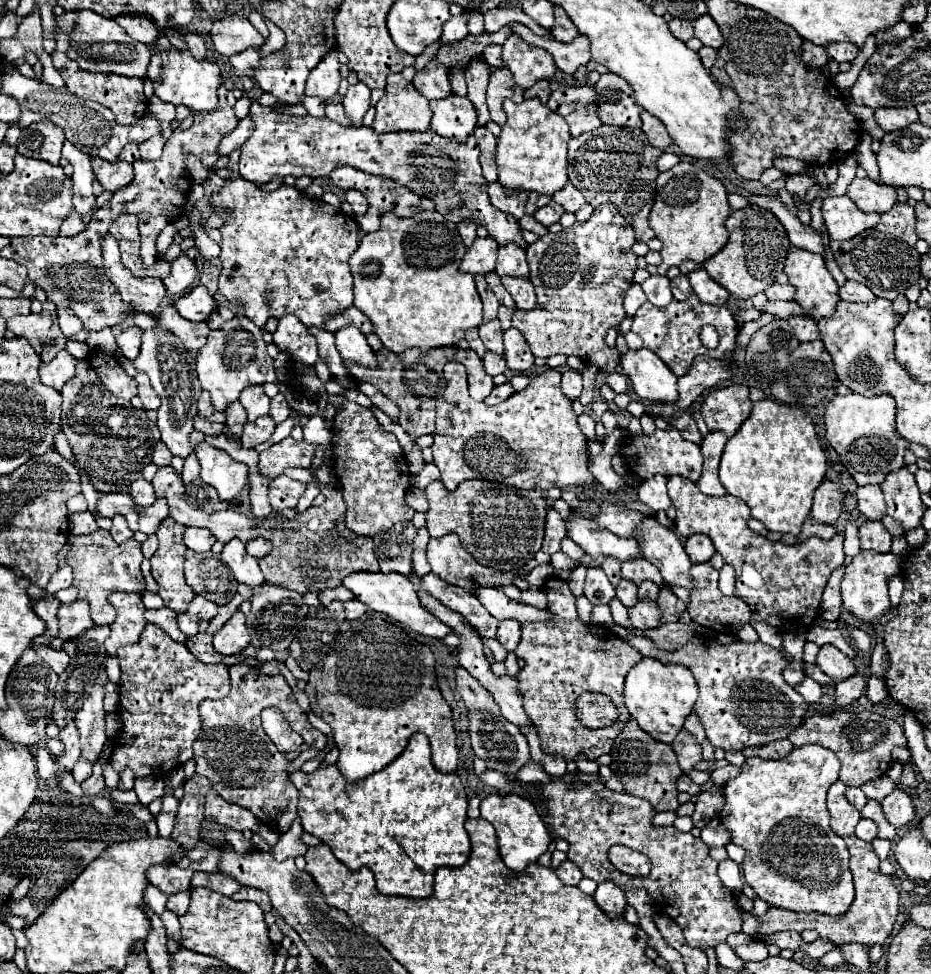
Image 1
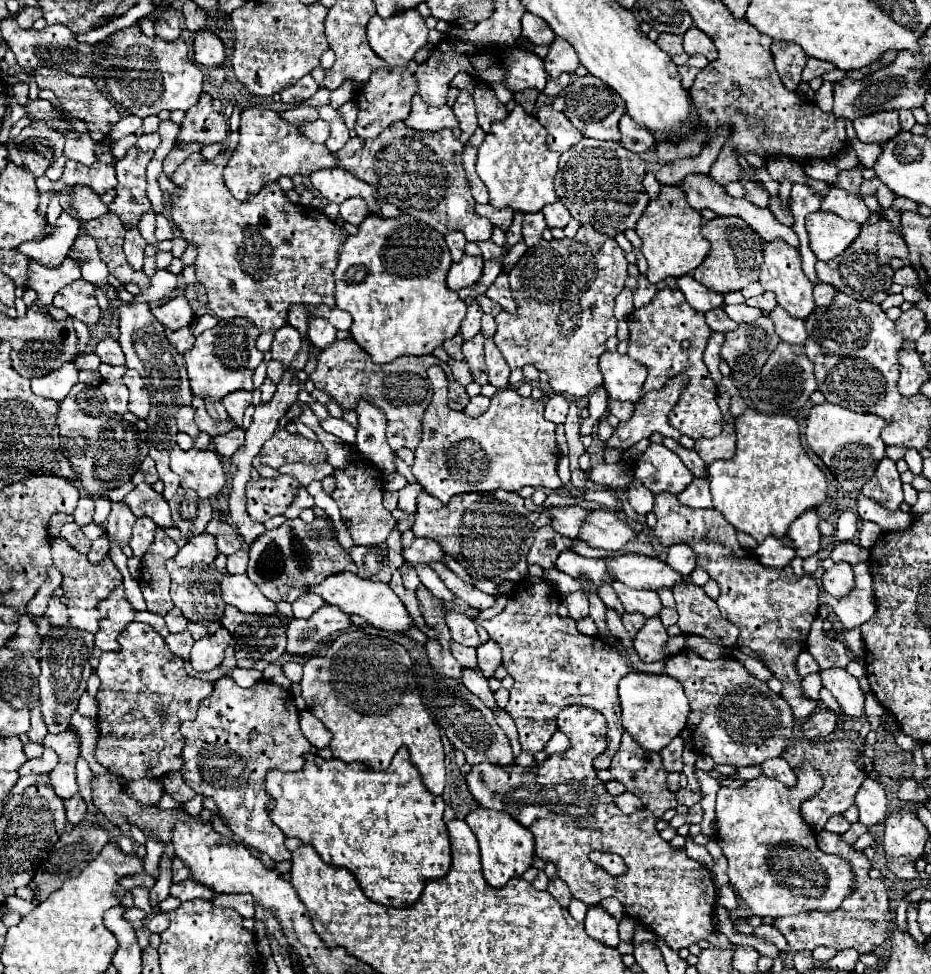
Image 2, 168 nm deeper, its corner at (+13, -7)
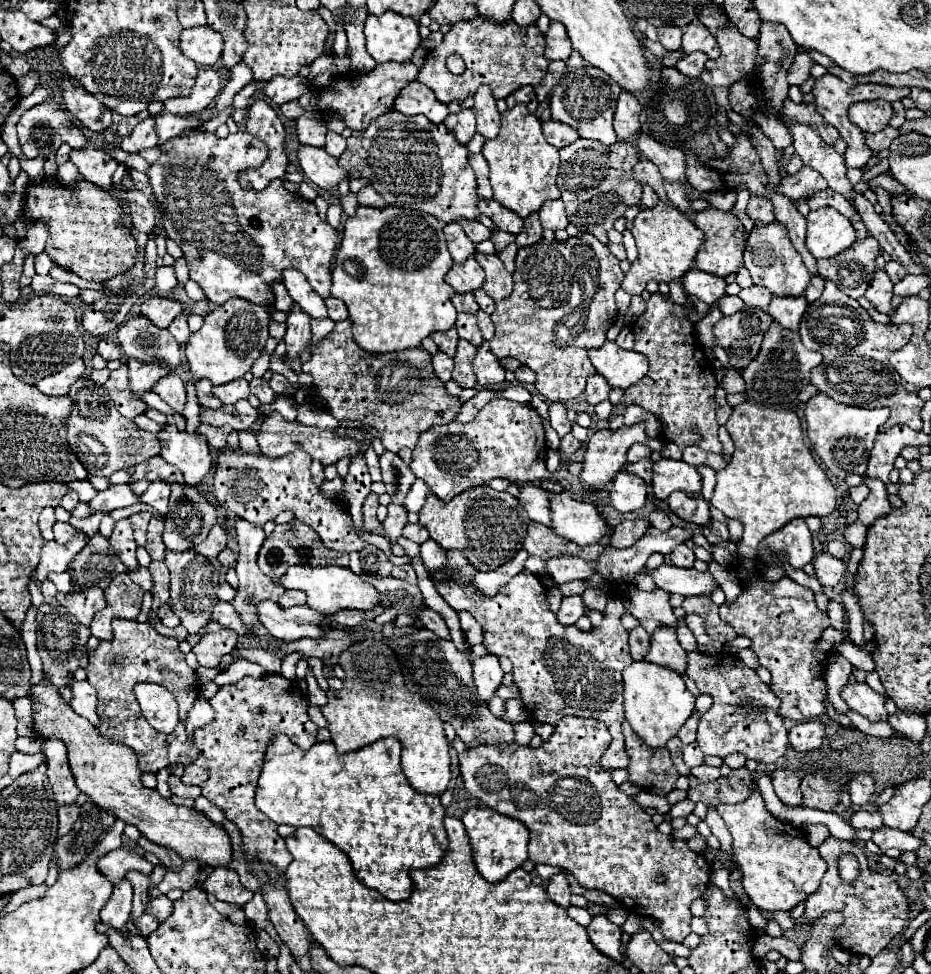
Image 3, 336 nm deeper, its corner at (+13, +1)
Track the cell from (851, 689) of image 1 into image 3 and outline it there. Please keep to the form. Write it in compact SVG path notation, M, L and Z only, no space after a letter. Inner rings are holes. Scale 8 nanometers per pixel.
M810 720L806 724L794 724L790 730L790 748L794 752L812 752L822 746L824 724L820 720Z

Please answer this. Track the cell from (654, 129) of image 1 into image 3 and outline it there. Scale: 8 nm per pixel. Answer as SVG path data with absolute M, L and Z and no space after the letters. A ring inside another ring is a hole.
M622 92L614 112L614 130L620 140L632 140L640 130L640 102L630 94Z

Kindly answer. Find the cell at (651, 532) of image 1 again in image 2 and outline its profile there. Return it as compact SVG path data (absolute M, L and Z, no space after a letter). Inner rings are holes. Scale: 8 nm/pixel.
M594 510L590 514L590 518L584 522L578 538L588 542L592 548L604 548L604 550L618 552L628 542L636 540L638 532L632 530L620 518L616 518L616 514L604 512L604 510Z

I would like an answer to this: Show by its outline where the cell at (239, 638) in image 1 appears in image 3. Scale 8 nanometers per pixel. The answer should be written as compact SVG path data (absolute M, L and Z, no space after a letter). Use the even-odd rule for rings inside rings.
M218 630L210 632L200 638L200 642L192 648L192 652L198 656L198 664L206 668L216 668L222 660L222 656L230 654L238 644L238 636L232 630Z

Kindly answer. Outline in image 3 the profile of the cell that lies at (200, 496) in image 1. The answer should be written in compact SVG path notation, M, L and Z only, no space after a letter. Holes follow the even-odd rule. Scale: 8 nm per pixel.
M174 484L170 494L170 510L164 524L164 544L168 550L192 550L196 544L206 540L210 528L216 524L216 510L194 486Z

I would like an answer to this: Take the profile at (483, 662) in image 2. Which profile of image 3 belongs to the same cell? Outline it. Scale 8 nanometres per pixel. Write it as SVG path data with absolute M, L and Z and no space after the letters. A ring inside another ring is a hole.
M494 654L488 656L474 656L472 660L472 670L474 670L474 686L478 690L478 696L482 702L490 702L498 686L502 684L502 668L498 664L498 658Z

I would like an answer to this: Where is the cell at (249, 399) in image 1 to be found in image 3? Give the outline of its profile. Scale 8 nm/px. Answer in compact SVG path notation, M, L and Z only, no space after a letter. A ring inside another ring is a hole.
M236 378L234 382L214 386L214 396L222 404L234 404L238 400L246 400L248 394L250 394L250 388L248 388L248 380L244 380L244 378Z

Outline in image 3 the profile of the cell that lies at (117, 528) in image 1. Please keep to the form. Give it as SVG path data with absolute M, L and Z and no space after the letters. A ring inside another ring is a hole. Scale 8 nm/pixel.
M94 534L78 558L74 558L74 562L68 566L72 590L88 590L90 586L104 590L108 588L108 582L122 572L126 572L126 568L110 550L110 544L102 534Z

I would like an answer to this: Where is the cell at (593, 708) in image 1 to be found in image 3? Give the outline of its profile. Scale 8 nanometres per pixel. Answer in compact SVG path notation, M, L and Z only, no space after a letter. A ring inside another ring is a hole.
M566 716L558 722L550 740L542 742L538 748L520 746L514 742L506 746L482 744L476 748L466 748L462 754L458 754L458 760L466 790L470 794L482 800L488 808L528 826L528 856L532 862L570 870L582 888L610 894L630 914L658 920L662 934L668 940L682 942L690 934L690 904L692 900L702 898L706 886L710 884L712 866L702 854L692 852L686 846L686 840L660 834L644 808L614 784L610 770L602 770L600 766L606 746L610 746L610 732L602 722L594 718ZM656 874L664 874L666 882L656 884Z

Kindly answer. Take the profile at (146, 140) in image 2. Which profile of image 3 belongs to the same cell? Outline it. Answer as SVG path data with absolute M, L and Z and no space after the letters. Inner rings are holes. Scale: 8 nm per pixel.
M162 110L160 114L154 116L156 126L158 126L158 134L160 134L160 142L166 142L168 138L174 138L178 134L182 134L182 130L186 128L198 128L204 124L204 120L198 114L172 114Z

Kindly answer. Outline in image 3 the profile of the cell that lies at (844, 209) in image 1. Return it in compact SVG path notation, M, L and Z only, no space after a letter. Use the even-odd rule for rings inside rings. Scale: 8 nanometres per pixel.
M818 208L806 216L808 220L808 234L806 246L810 254L818 258L832 258L842 250L848 250L850 244L856 240L856 232L850 220L838 210L832 208Z

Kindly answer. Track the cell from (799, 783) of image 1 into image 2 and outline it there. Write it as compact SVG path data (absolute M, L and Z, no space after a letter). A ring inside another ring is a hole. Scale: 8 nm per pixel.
M810 762L796 766L794 774L794 786L782 786L762 774L740 788L720 786L716 796L716 842L728 858L730 884L760 918L814 910L830 914L838 910L852 888L850 866L818 848L812 826L800 814L802 802L822 790L822 774Z

